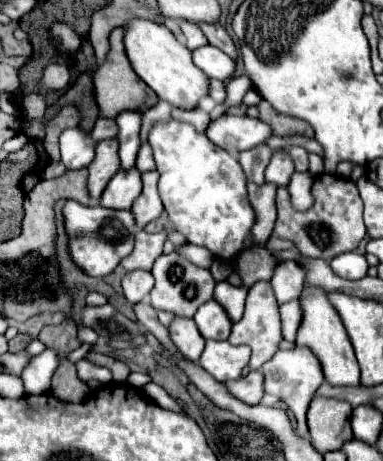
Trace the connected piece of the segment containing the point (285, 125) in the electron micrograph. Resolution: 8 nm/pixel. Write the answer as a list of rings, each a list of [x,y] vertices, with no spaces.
[[[261,100],[257,104],[257,110],[259,110],[259,120],[269,124],[271,130],[273,130],[273,136],[305,136],[305,138],[313,138],[313,128],[307,124],[307,122],[301,122],[297,118],[285,118],[277,112],[273,112],[273,108]]]

